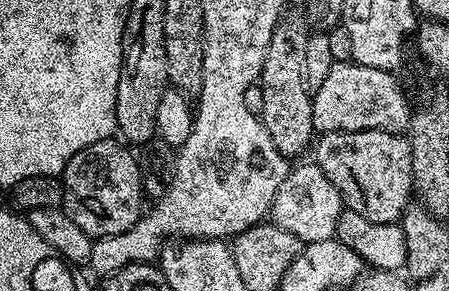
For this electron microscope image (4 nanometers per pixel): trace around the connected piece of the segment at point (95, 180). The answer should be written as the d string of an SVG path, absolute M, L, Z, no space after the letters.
M121 140L92 143L84 151L76 151L60 175L62 182L62 212L91 239L120 235L132 228L144 212L144 194L138 158L125 149Z

